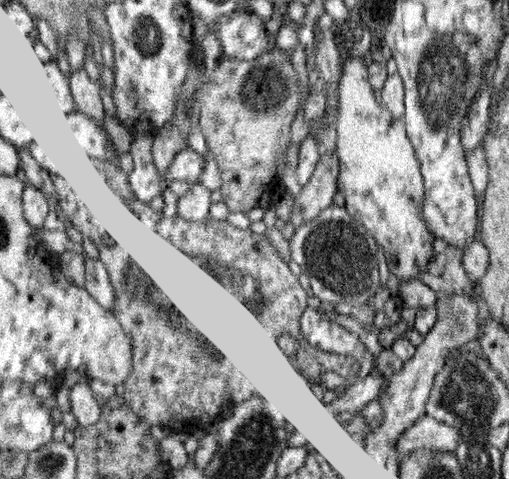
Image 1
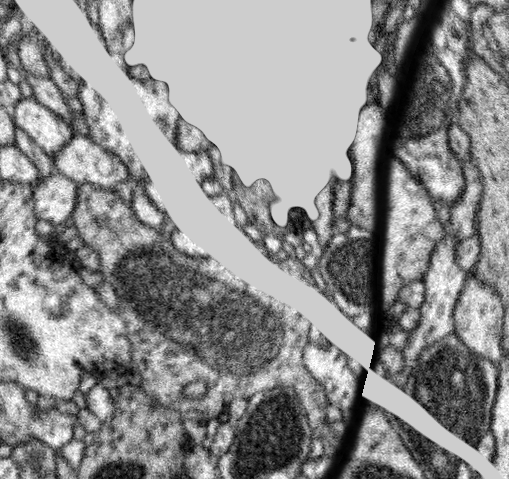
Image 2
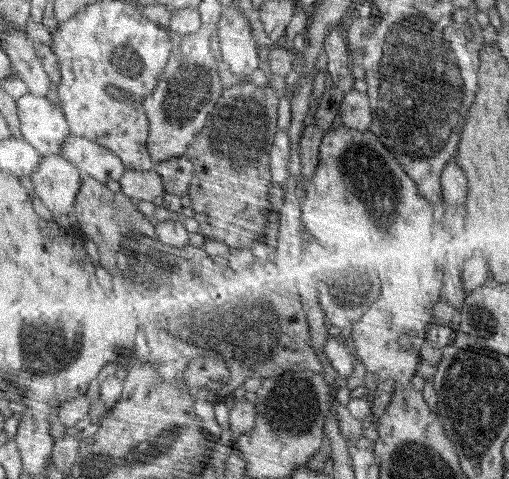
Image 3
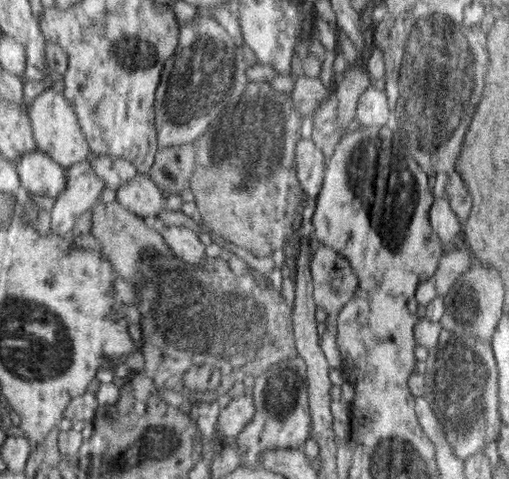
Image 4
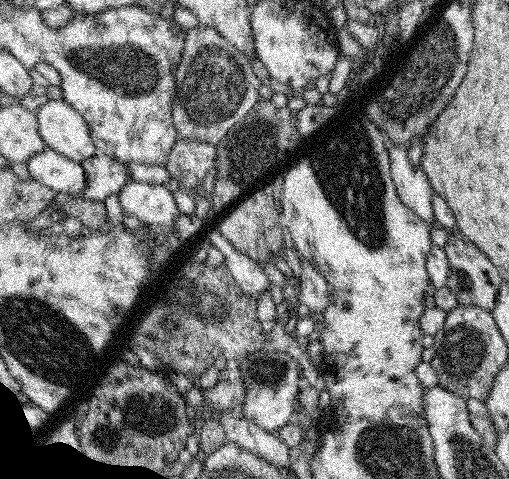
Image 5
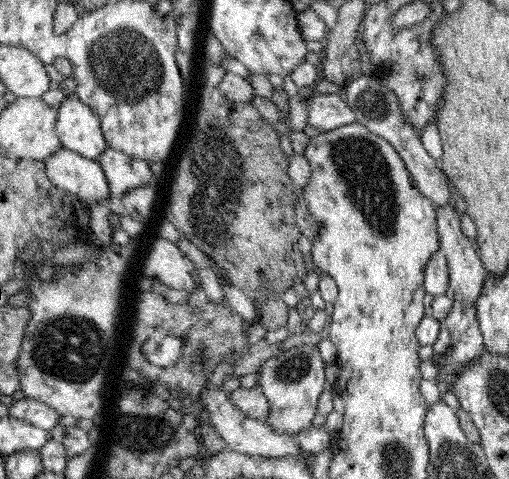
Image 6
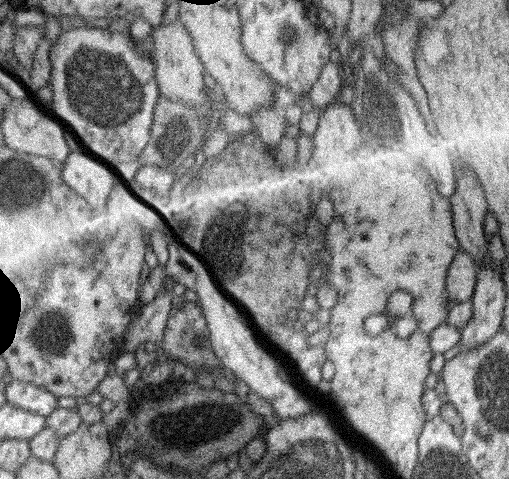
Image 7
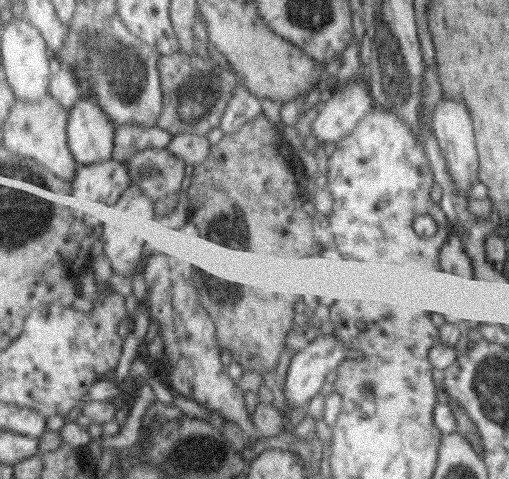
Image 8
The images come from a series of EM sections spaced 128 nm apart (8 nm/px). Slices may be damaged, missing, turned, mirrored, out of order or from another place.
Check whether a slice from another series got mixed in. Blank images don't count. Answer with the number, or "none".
none

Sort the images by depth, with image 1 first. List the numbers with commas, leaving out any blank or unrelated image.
1, 2, 3, 4, 5, 6, 7, 8

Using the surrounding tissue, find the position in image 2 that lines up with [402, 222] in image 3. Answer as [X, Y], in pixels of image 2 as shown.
[397, 203]

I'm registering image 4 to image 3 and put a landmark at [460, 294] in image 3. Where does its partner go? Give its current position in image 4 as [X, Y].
[442, 289]

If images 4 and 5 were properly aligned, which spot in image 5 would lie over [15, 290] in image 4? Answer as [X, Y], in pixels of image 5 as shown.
[11, 282]

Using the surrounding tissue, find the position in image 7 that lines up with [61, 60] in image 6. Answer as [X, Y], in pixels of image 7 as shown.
[33, 73]

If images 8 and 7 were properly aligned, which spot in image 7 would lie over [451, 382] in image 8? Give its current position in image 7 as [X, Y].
[448, 366]

